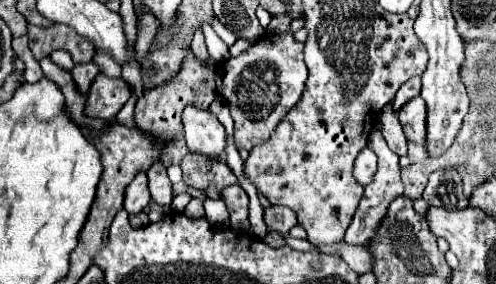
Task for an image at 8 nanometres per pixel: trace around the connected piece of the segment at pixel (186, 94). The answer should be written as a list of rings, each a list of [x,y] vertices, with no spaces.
[[[189,52],[183,58],[181,70],[171,80],[159,84],[155,88],[147,88],[143,92],[143,96],[135,104],[135,124],[141,130],[157,136],[159,140],[173,142],[183,132],[183,124],[181,124],[183,108],[191,102],[203,110],[203,108],[209,108],[213,98],[215,98],[215,60],[209,58],[209,60],[201,62],[201,60],[197,60],[197,56],[193,52]]]

